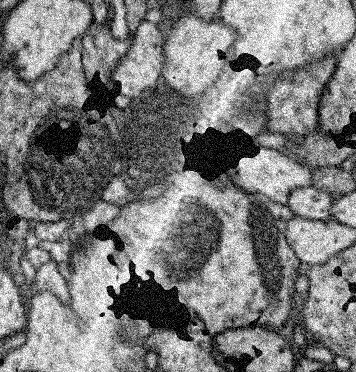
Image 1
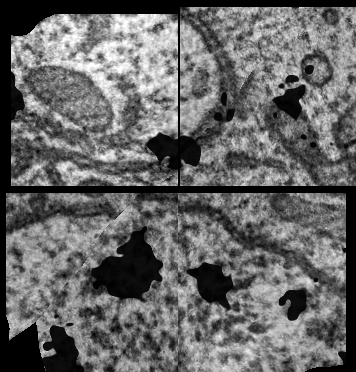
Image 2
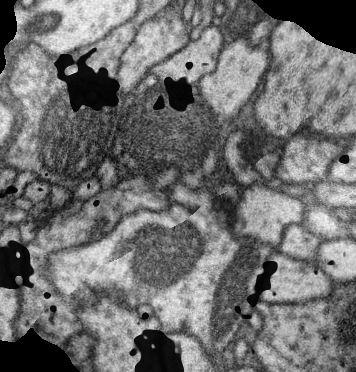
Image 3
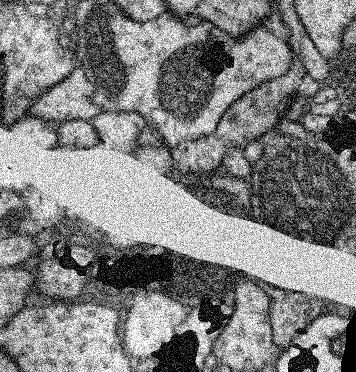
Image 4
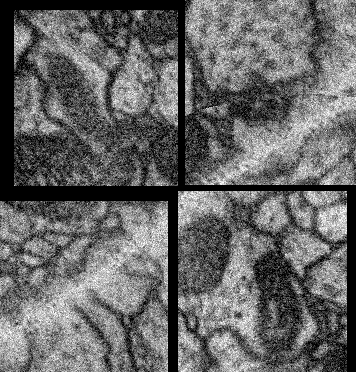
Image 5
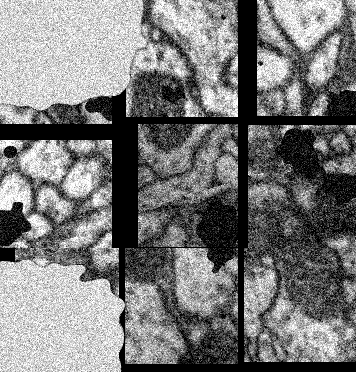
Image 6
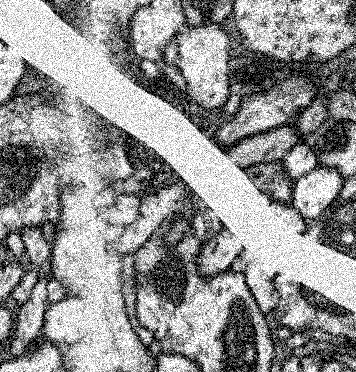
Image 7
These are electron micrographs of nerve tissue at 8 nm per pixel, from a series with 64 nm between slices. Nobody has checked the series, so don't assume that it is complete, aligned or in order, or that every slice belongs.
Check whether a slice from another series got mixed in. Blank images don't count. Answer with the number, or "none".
2

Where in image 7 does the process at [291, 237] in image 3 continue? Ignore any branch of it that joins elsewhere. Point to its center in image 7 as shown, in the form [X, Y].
[272, 177]

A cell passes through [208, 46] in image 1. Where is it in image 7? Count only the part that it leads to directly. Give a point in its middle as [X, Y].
[206, 51]

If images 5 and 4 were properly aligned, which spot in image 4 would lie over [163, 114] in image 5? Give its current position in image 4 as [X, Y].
[178, 301]

